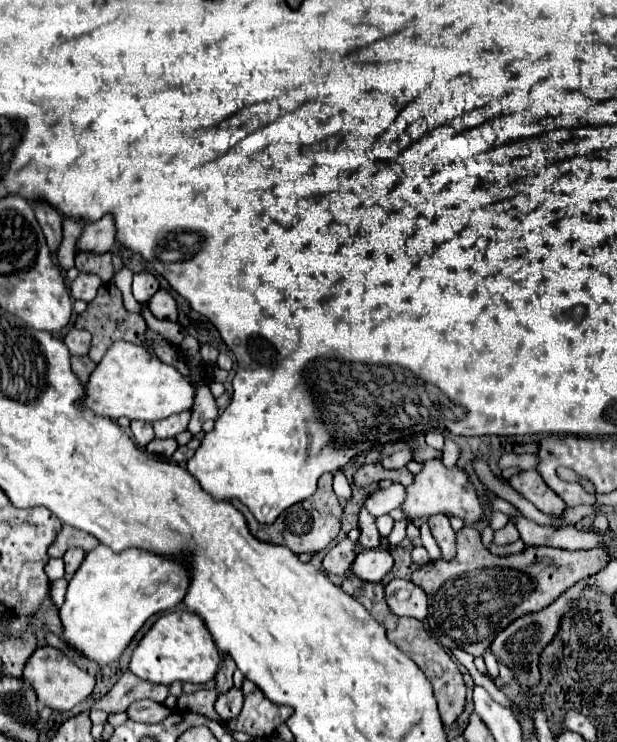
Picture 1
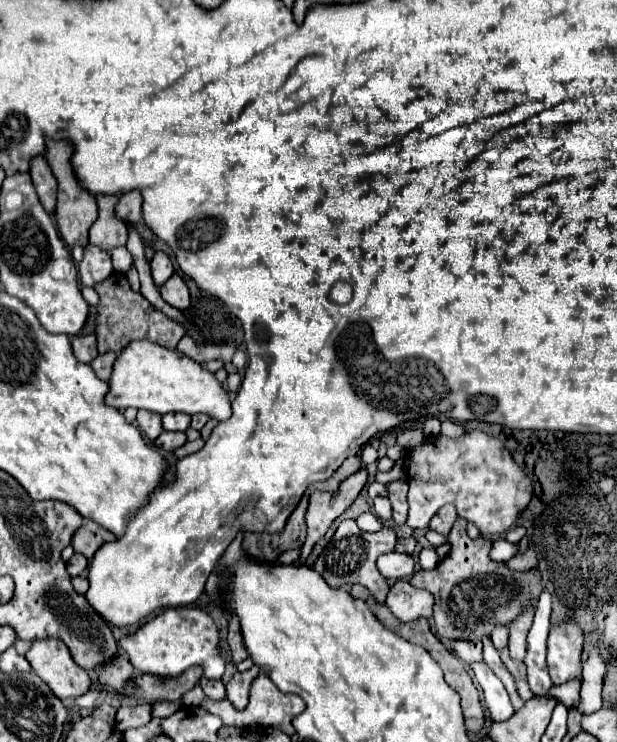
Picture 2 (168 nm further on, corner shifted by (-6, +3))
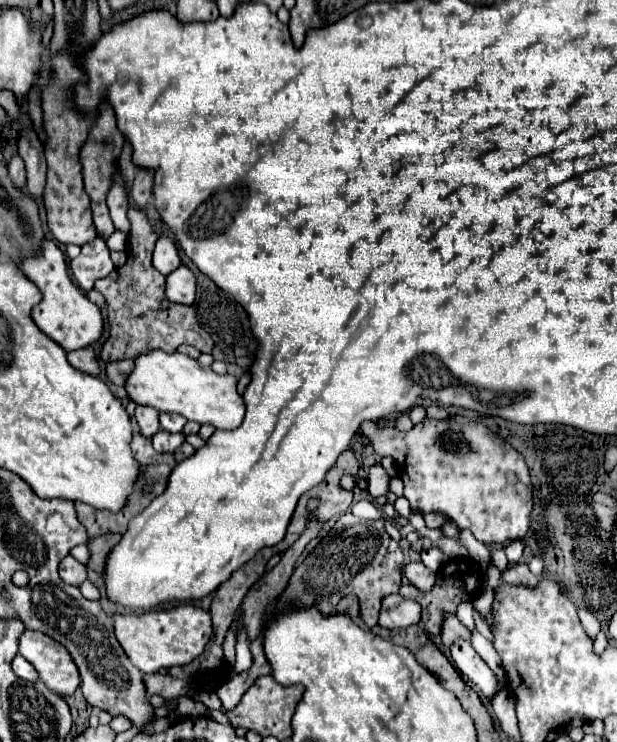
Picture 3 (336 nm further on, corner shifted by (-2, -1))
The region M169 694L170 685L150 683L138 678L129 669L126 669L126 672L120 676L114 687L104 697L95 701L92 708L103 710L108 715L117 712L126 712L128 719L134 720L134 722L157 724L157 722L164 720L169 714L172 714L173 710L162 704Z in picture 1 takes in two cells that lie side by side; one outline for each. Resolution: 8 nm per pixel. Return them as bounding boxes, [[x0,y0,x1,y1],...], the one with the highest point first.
[[92,669,170,715],[126,699,172,724]]

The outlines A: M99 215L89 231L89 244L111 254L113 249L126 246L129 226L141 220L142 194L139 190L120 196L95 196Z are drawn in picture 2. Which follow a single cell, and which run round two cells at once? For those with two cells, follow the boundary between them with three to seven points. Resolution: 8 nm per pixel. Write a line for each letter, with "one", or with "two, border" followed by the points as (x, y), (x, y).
A: two, border (119, 196), (114, 205), (113, 213), (128, 226)

